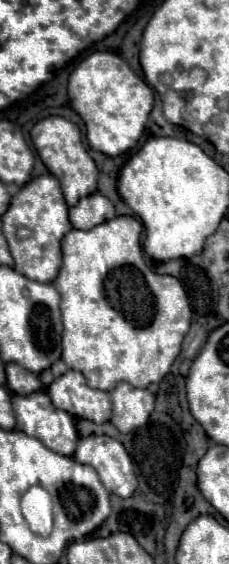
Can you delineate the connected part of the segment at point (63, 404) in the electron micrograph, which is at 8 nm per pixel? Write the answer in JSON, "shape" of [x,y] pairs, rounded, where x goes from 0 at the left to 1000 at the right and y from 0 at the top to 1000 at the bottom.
{"shape":[[[288,658],[271,668],[236,672],[210,686],[210,700],[253,725],[279,725],[323,739],[410,750],[463,750],[489,739],[480,697],[384,686],[367,665],[341,658]]]}

